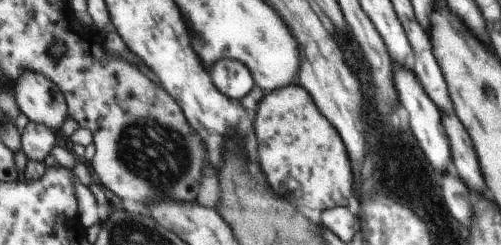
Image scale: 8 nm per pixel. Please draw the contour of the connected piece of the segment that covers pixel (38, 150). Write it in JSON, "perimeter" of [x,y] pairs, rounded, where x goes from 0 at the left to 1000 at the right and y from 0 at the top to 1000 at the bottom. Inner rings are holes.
{"perimeter":[[[58,494],[44,543],[44,616],[58,657],[90,657],[106,616],[110,584],[110,535],[94,506]]]}

